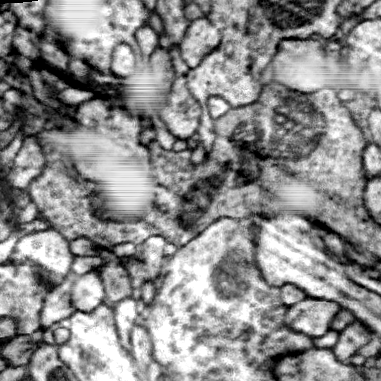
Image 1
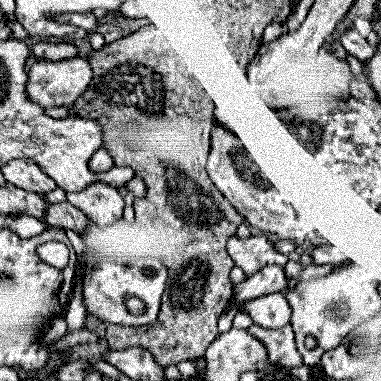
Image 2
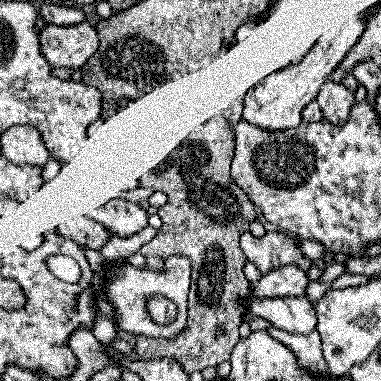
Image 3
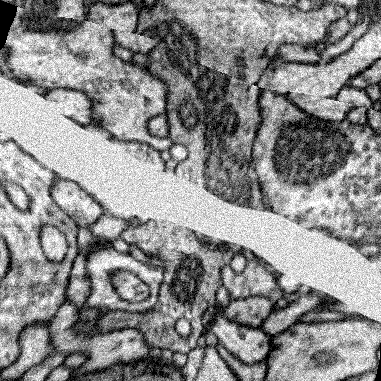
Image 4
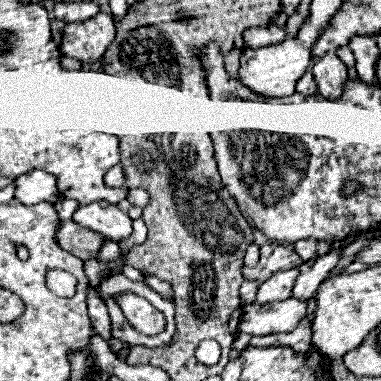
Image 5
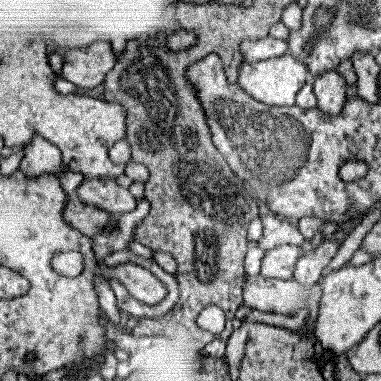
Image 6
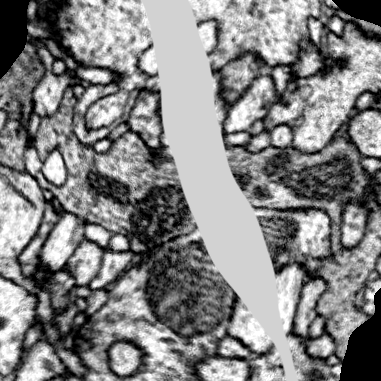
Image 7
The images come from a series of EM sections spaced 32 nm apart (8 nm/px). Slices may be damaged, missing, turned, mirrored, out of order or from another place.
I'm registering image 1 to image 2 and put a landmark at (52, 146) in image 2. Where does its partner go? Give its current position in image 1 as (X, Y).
(235, 70)

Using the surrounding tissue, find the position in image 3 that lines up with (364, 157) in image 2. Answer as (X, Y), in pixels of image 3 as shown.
(350, 190)

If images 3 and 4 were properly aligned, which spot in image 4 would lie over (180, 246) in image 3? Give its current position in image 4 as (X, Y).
(161, 245)

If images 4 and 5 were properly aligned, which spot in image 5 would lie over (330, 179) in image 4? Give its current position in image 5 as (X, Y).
(298, 192)

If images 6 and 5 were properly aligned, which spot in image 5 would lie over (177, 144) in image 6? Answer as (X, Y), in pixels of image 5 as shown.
(175, 164)

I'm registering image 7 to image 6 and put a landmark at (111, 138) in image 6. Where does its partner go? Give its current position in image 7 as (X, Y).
(298, 129)

